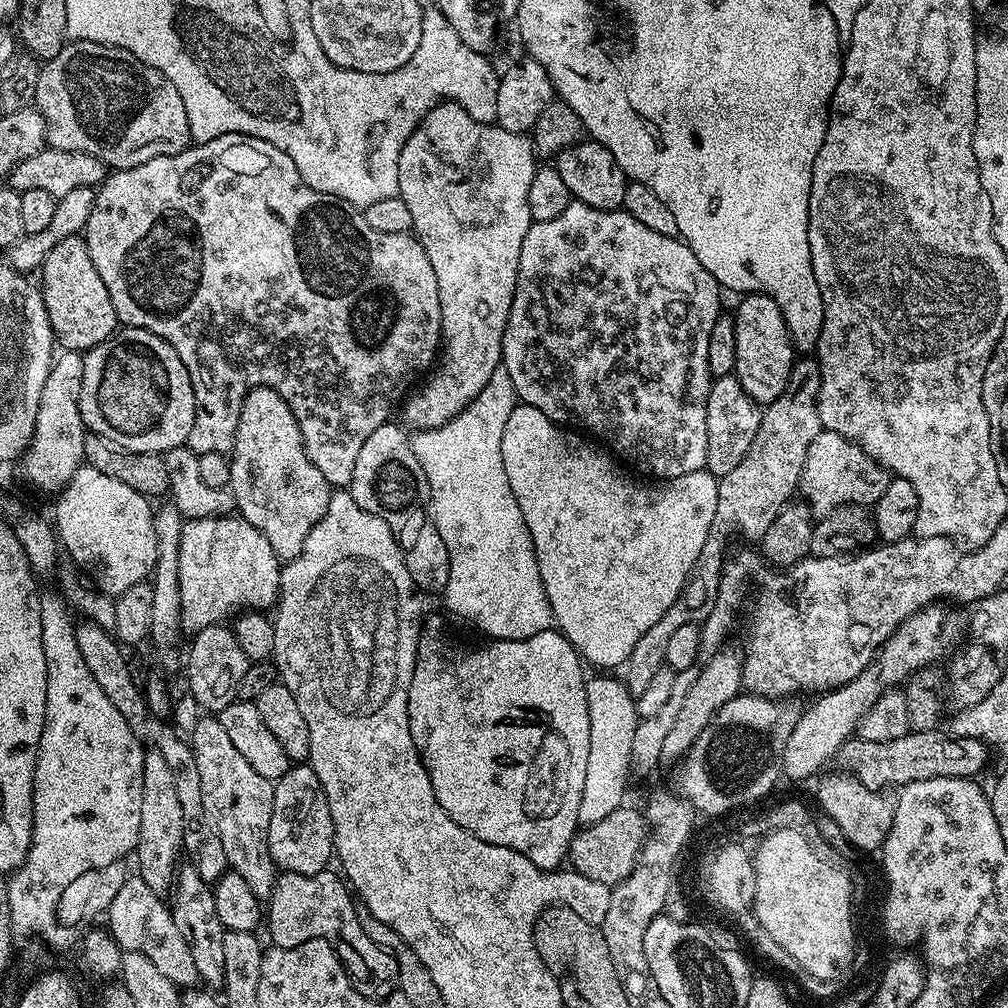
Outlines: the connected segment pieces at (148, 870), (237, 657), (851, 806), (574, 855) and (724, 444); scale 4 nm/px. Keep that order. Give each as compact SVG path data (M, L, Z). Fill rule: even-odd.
M145 751L142 762L142 826L134 861L140 867L137 868L138 875L142 882L146 882L146 886L150 886L150 890L161 894L171 893L176 882L176 869L182 860L184 822L182 801L178 799L170 765L160 752Z
M221 622L211 624L191 637L192 645L188 648L188 688L201 709L208 714L218 714L232 701L237 699L242 677L245 676L249 661L238 646L231 627Z
M839 775L819 777L821 780L816 788L816 796L820 799L820 808L854 847L861 848L864 852L872 852L875 848L877 851L890 830L890 822L894 822L895 799L887 791L862 786L862 782L853 776Z
M623 806L606 815L601 821L581 827L570 842L567 859L573 869L587 878L614 886L635 870L649 831L650 825L641 809L639 812L636 808Z
M734 374L730 376L717 376L713 379L712 389L706 402L706 468L713 476L719 478L730 474L730 470L734 470L734 466L738 466L738 462L742 462L742 458L746 458L746 450L750 450L750 442L754 442L754 434L758 434L758 422L760 421L761 411L761 405L756 404L754 398L750 398L750 394L746 394L746 390L742 390L742 382L738 382L738 378Z

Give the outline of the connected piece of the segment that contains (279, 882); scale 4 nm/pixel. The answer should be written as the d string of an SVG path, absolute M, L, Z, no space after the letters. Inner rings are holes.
M332 870L318 874L281 871L277 875L272 896L266 901L266 928L268 924L271 943L278 948L293 948L307 940L325 940L344 963L353 988L372 1000L387 998L397 991L398 962L385 948L370 942L366 930L362 930L357 901L349 885L337 876Z

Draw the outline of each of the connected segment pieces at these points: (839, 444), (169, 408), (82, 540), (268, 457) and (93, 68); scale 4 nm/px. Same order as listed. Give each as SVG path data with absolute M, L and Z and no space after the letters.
M821 430L818 438L810 442L810 450L806 450L798 492L813 513L823 514L844 504L876 505L878 498L886 494L889 479L889 472L874 462L857 444L842 438L842 434Z
M124 326L113 332L109 340L89 348L83 357L80 412L88 432L106 438L127 452L163 454L187 445L190 426L194 426L196 399L190 374L174 346L146 330Z
M81 466L62 492L56 504L54 527L59 543L72 555L80 568L92 575L97 589L106 596L121 596L130 586L143 584L156 565L158 542L154 532L154 508L149 497L130 490L115 478L106 478L99 470Z
M251 388L242 402L236 441L230 453L230 478L230 491L236 499L239 515L250 522L250 526L266 534L266 542L270 542L274 554L284 562L293 560L304 548L310 530L314 530L322 514L326 514L333 493L326 478L322 478L322 470L318 470L306 454L300 427L290 406L273 388Z
M73 40L65 44L56 57L43 61L40 73L38 74L38 86L36 87L34 106L42 114L42 118L46 122L46 130L48 131L47 147L96 156L105 166L112 170L142 166L142 162L150 162L150 158L178 154L182 150L186 150L193 143L193 138L190 134L190 122L186 118L186 106L182 106L182 94L178 94L178 90L174 90L174 82L170 82L161 72L154 70L150 66L146 66L138 58L131 56L126 49L112 48L109 44Z

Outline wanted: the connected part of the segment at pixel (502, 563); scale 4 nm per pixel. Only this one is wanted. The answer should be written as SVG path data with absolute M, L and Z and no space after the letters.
M503 366L496 368L494 374L490 374L490 382L486 382L486 386L482 386L482 394L478 394L478 398L474 398L469 402L461 412L454 418L450 418L450 422L439 425L436 428L422 428L411 433L410 439L412 442L412 449L414 450L414 458L418 458L418 466L422 466L422 474L426 474L426 482L428 483L428 514L431 516L434 526L438 530L438 534L442 534L442 542L446 542L446 550L450 558L450 578L446 582L442 593L444 604L456 616L461 616L464 620L469 620L474 627L480 632L485 632L485 637L492 640L525 640L526 638L534 638L534 634L542 634L549 631L553 627L554 621L552 618L552 611L550 610L550 602L546 598L546 590L542 586L542 574L538 574L538 558L534 554L534 542L530 538L530 530L526 530L526 518L522 518L522 510L518 510L518 501L514 499L514 490L510 490L510 481L506 478L506 466L502 466L502 430L506 430L506 421L510 418L510 410L514 410L514 406L518 403L518 397L514 386L510 382L510 374L506 374Z

